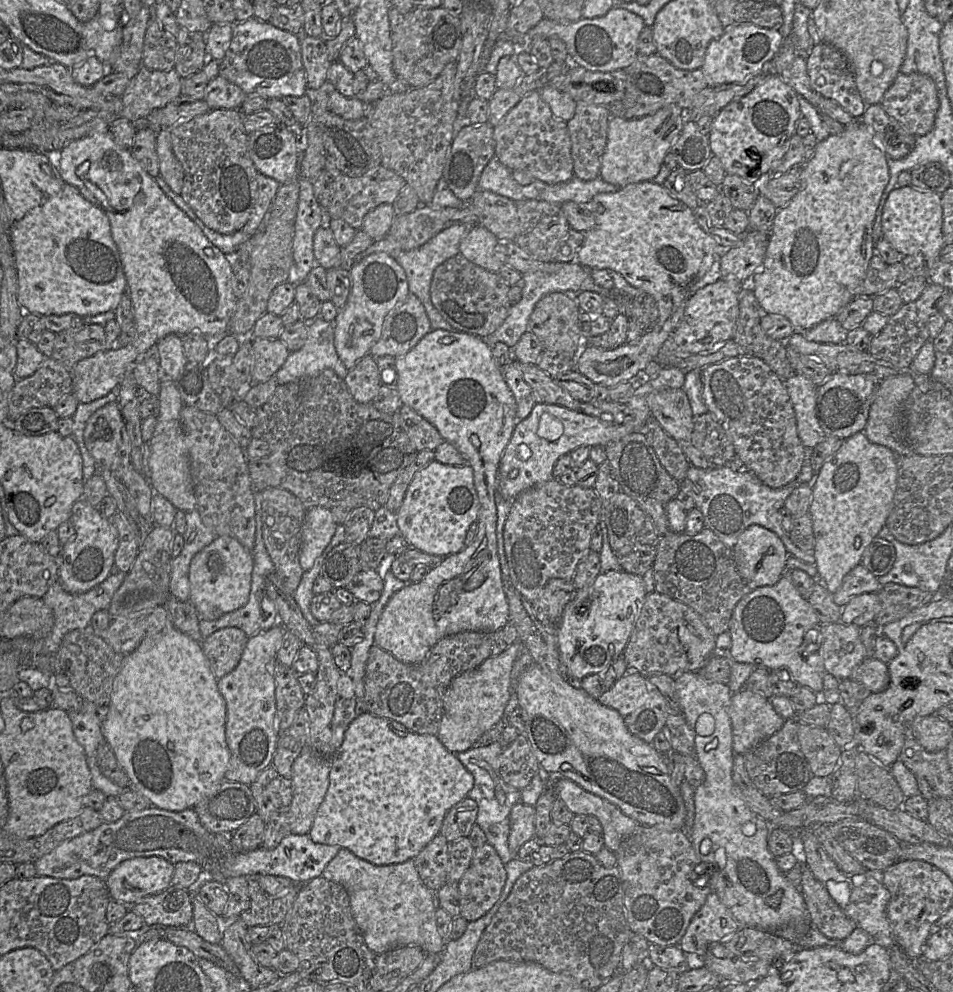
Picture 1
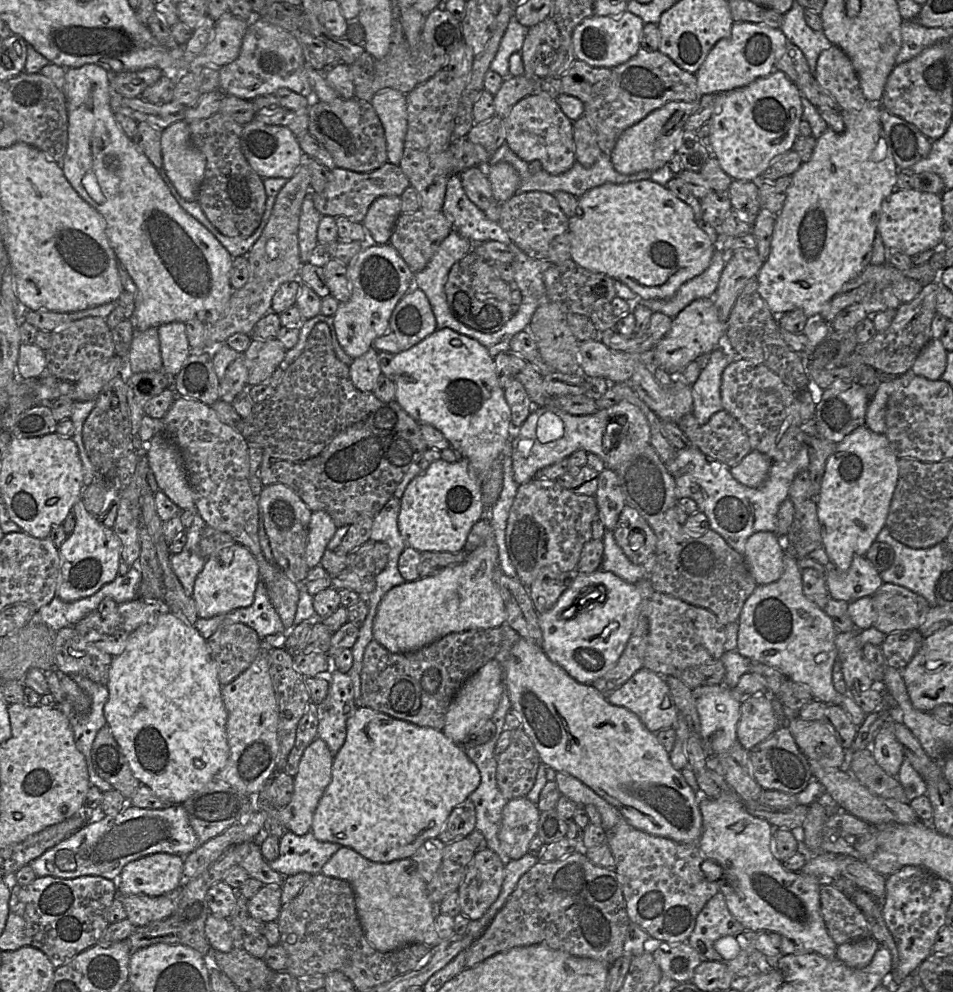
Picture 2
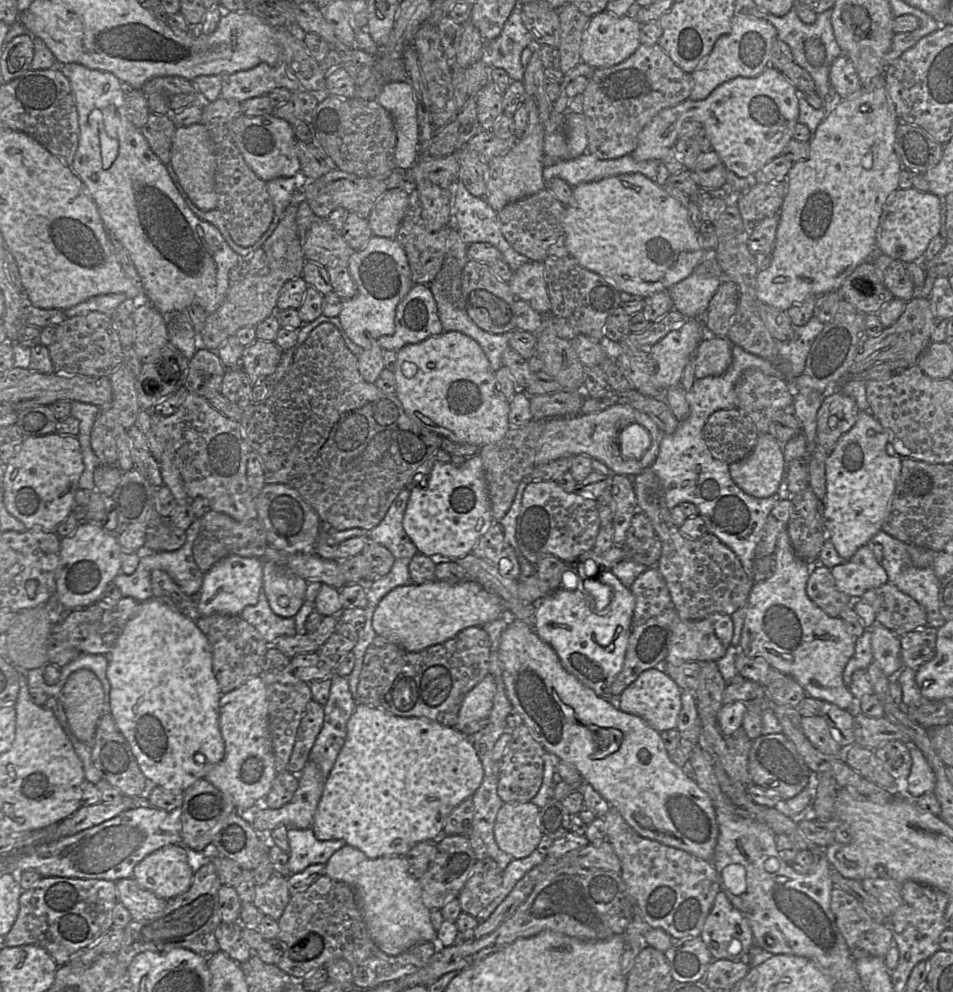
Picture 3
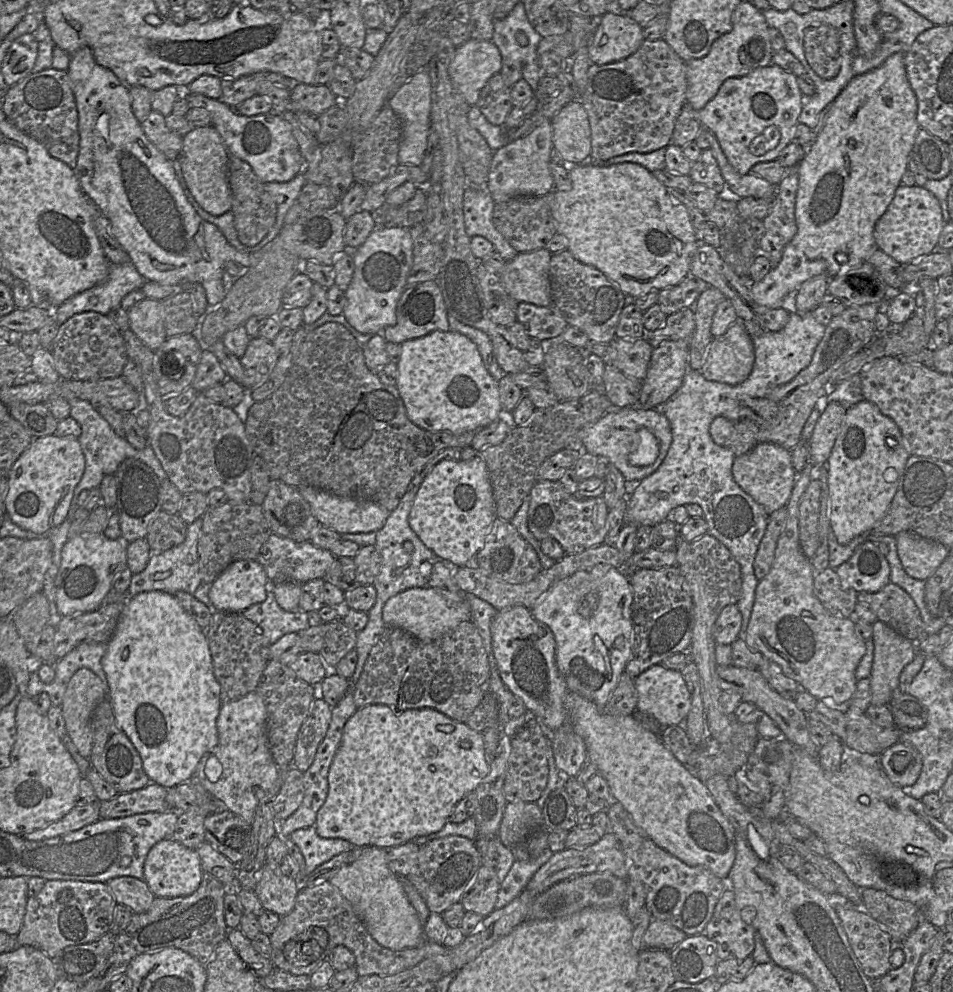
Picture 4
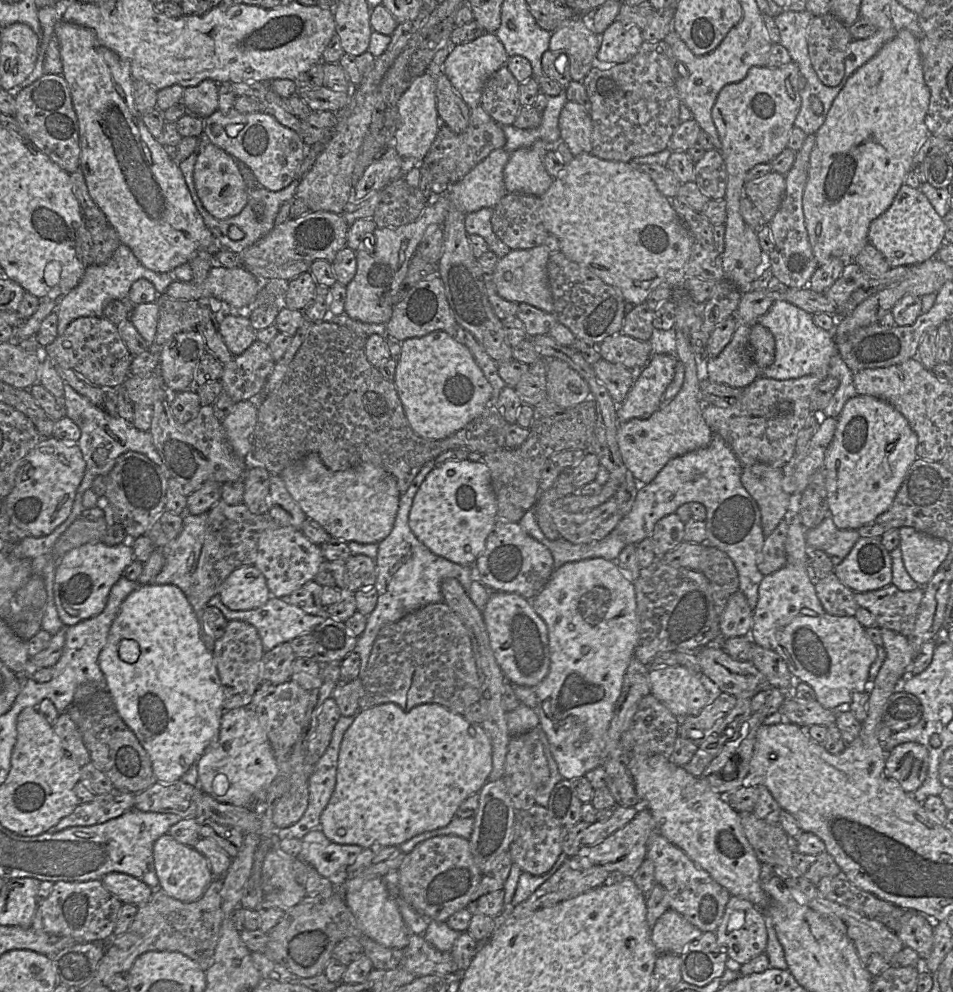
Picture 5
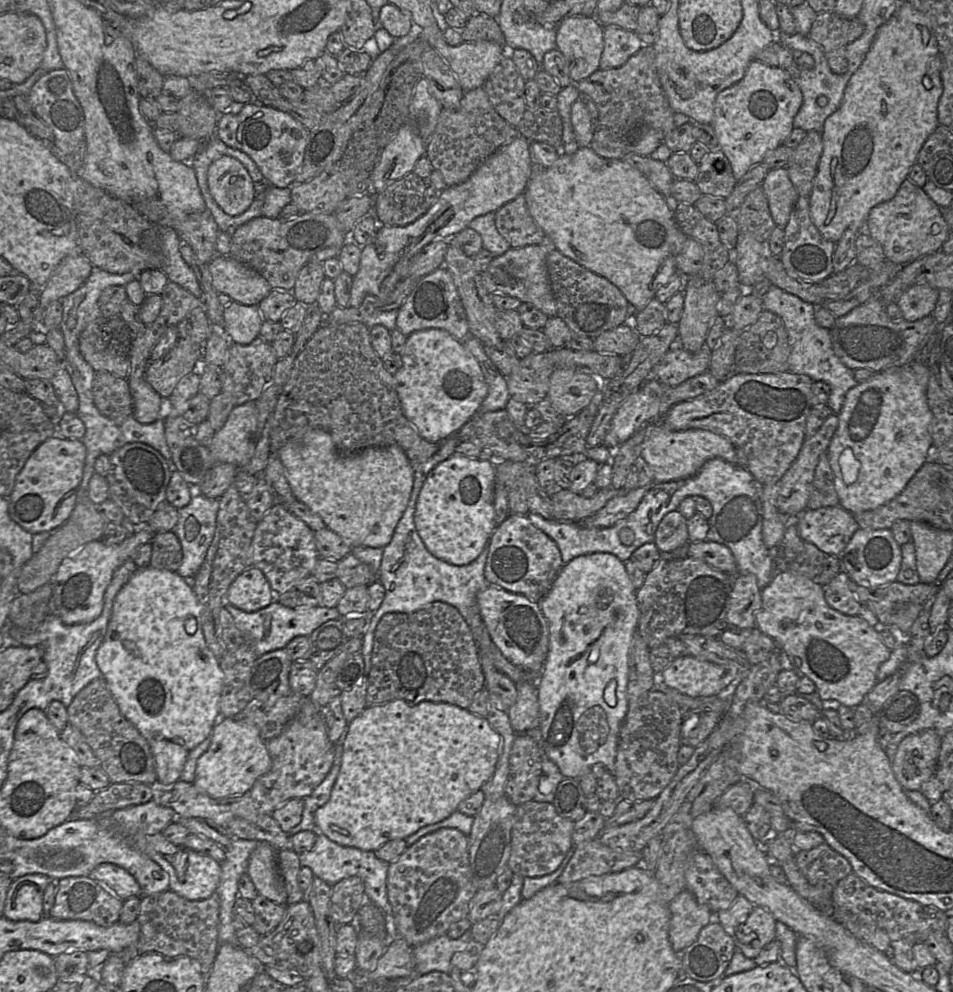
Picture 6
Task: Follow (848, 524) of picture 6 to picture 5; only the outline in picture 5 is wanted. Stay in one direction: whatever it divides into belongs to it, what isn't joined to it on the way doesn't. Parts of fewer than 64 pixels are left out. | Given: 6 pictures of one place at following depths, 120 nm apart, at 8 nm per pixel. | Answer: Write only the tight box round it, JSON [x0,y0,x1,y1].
[805,515,861,567]

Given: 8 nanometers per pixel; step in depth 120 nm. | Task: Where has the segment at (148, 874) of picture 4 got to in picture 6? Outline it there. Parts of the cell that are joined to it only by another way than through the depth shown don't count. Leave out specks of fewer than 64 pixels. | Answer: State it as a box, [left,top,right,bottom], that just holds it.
[133,833,221,900]

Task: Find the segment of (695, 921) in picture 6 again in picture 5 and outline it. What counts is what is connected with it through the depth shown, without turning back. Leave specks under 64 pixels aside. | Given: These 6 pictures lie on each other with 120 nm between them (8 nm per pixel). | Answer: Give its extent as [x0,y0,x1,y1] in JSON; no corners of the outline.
[651,909,702,955]

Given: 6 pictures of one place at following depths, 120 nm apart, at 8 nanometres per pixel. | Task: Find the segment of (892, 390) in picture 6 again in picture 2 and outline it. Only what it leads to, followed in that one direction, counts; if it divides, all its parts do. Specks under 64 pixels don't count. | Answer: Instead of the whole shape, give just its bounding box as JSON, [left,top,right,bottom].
[816,425,898,571]

